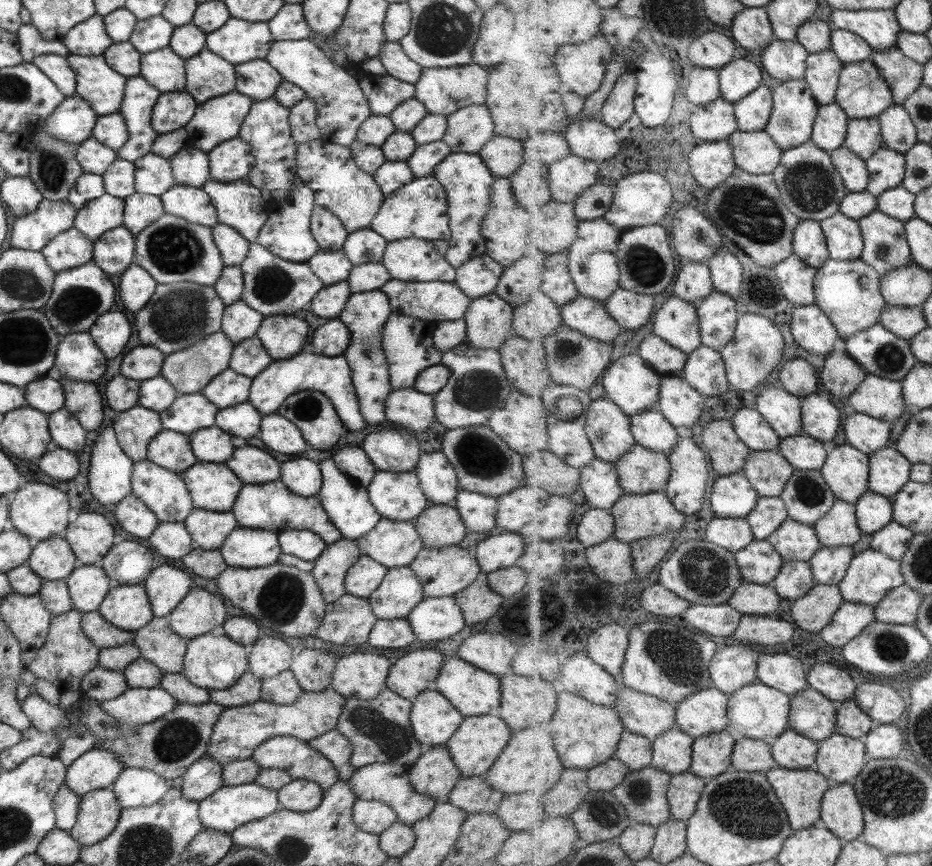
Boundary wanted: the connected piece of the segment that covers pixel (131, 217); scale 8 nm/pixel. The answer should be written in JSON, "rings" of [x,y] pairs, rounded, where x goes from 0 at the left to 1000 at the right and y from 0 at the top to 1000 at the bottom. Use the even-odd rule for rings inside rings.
{"rings":[[[144,222],[132,231],[131,260],[147,273],[151,266],[166,256],[176,245],[168,225]]]}

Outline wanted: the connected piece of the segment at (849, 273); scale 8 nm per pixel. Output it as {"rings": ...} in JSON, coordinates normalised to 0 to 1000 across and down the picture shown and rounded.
{"rings":[[[889,298],[878,309],[874,323],[876,351],[893,368],[902,391],[913,391],[925,381],[944,373],[948,356],[953,352],[944,336],[945,322],[941,312],[924,299],[907,301]]]}

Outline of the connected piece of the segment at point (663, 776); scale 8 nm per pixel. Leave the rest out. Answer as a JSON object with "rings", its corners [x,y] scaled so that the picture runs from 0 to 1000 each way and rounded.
{"rings":[[[696,885],[676,890],[657,916],[674,935],[677,949],[706,956],[721,947],[717,925],[717,905],[720,902],[720,893]]]}

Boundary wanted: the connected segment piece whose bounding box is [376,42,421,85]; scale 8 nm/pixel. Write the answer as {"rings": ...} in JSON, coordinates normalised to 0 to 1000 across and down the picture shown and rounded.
{"rings":[[[413,48],[403,67],[409,72],[414,87],[429,95],[445,98],[452,89],[452,76],[432,62],[428,48]]]}

